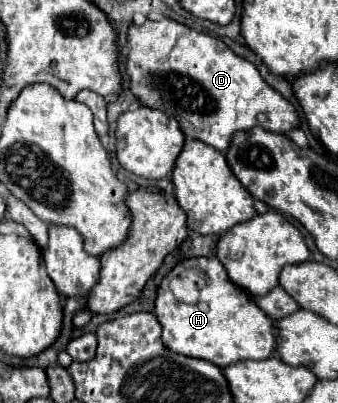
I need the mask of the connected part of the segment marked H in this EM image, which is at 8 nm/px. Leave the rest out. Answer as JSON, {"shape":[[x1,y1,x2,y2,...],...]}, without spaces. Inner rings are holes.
{"shape":[[192,257,180,261,160,283,154,313,162,325,162,341,170,351,176,351,186,357,196,357,214,363,216,367,232,365,234,361,244,359,268,359,276,351,276,335,274,335,274,319,266,317,262,309,252,301,252,297,234,285,224,265,216,257],[176,279,176,293,170,289,170,283]]}

